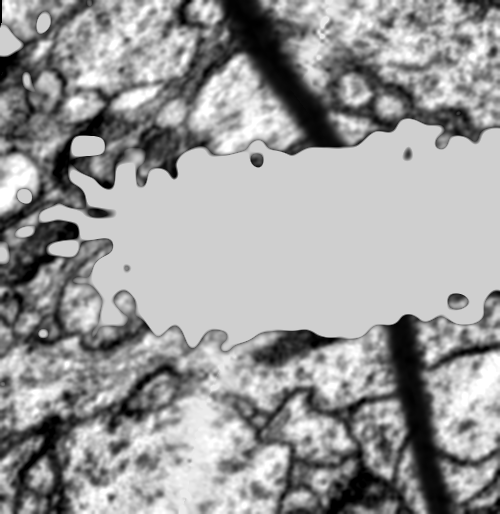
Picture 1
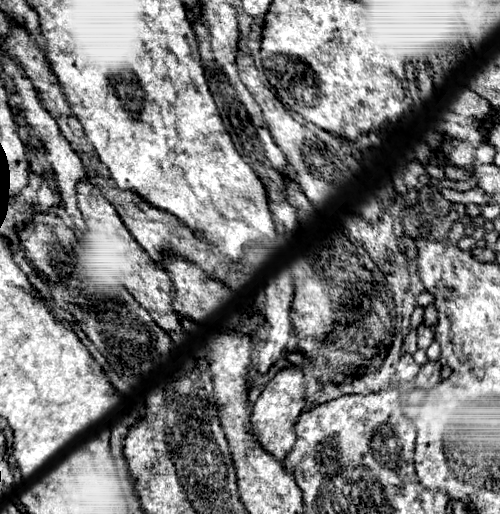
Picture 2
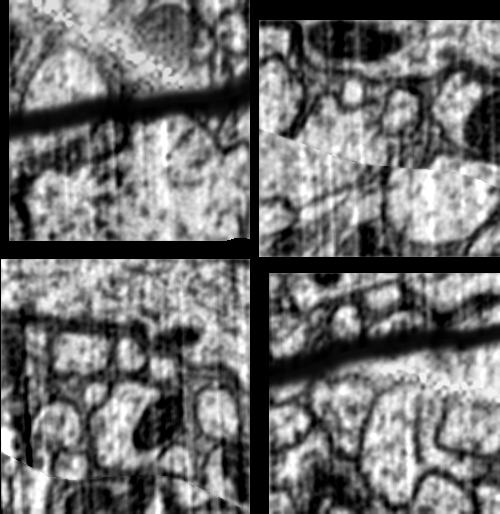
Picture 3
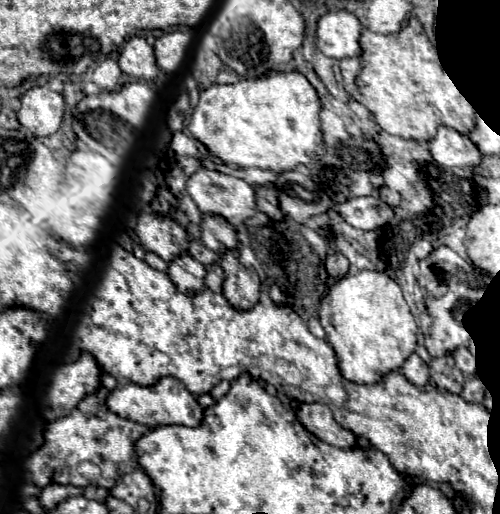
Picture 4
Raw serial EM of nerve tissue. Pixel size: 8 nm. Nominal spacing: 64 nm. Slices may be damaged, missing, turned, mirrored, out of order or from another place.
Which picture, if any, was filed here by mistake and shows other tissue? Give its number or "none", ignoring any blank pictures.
2

